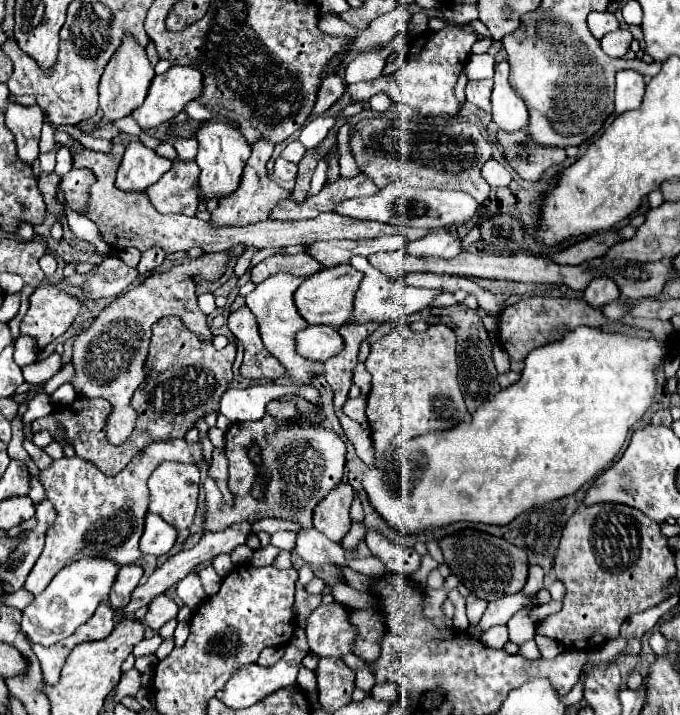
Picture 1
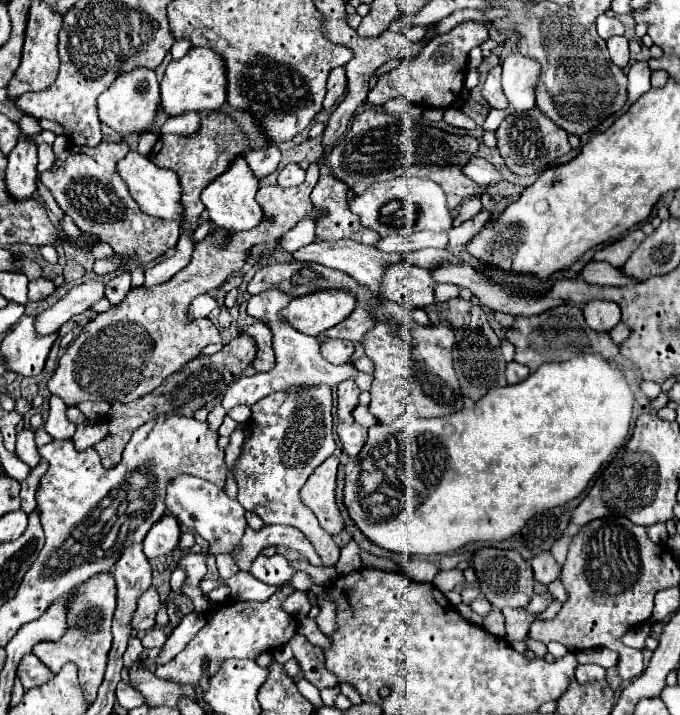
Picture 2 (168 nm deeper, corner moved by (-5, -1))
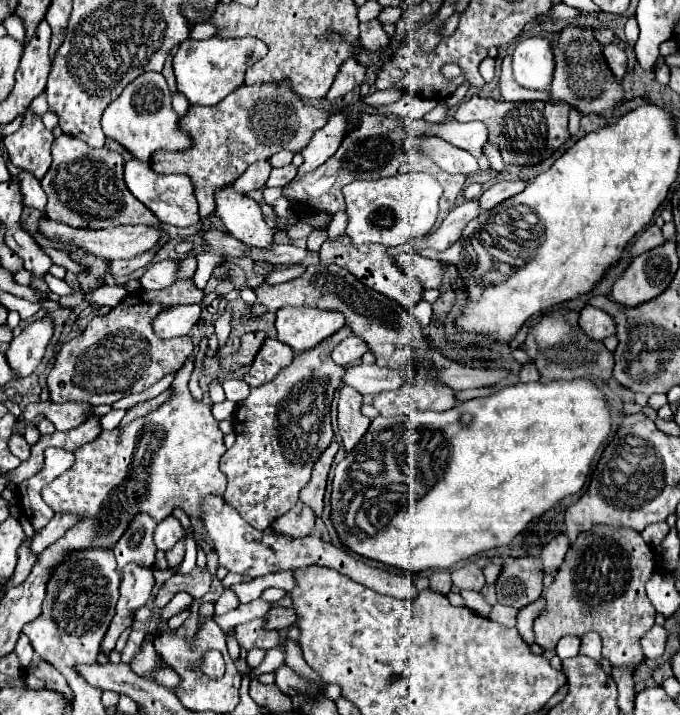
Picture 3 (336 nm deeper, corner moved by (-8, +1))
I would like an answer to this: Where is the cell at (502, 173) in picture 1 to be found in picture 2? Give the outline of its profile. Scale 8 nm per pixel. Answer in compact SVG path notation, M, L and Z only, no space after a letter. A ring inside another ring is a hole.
M479 157L469 159L469 163L463 167L463 171L465 171L465 177L473 179L473 181L479 183L481 187L489 187L489 185L493 185L495 181L501 179L499 171L497 171L489 161L479 159Z

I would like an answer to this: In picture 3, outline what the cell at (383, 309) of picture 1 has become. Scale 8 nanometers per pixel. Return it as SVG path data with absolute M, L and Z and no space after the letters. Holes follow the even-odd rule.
M344 325L332 337L320 341L320 345L298 353L292 365L280 371L274 381L252 389L248 401L242 401L234 415L236 443L220 459L220 469L228 477L228 489L224 491L224 499L234 505L244 521L248 521L258 531L266 531L276 517L288 513L300 501L300 491L308 485L314 463L334 441L334 431L330 425L330 403L336 387L342 381L344 367L332 363L330 353L348 335L352 335L352 331L348 329L348 325Z

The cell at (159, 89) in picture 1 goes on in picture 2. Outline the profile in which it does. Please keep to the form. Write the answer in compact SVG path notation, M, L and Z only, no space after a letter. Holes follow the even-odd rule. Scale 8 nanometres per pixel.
M191 47L185 57L171 61L161 81L161 107L167 115L179 115L183 111L215 111L227 99L227 79L221 55L209 47Z

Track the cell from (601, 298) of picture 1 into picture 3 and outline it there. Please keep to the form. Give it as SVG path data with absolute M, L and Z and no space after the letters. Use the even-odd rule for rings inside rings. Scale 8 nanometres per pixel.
M586 305L580 311L580 327L584 329L586 335L590 335L592 339L600 339L600 341L604 337L610 337L616 333L614 317L598 307L592 307L592 305Z

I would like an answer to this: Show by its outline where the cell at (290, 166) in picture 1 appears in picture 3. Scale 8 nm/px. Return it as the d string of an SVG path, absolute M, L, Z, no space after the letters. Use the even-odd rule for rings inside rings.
M292 163L286 165L286 167L272 169L270 179L266 181L266 187L284 187L284 185L288 185L294 177L296 177L296 167L294 167Z

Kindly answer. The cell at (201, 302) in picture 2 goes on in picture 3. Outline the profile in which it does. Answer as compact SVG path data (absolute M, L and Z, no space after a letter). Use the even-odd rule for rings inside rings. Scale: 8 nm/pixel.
M200 303L166 309L164 313L160 313L160 317L156 317L156 333L160 333L160 337L188 335L190 329L198 323L200 315L202 315Z

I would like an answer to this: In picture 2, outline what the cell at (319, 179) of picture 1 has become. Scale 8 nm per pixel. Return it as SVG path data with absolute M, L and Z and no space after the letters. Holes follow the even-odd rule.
M301 221L279 239L279 245L285 251L293 253L293 251L297 251L297 249L301 249L313 241L315 241L315 223L313 221Z

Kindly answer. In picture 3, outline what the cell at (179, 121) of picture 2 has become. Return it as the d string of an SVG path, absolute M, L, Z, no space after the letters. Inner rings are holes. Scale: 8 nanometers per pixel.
M174 93L172 97L172 107L176 111L176 115L182 119L184 115L188 115L188 109L190 109L190 103L186 97L180 97L180 93Z

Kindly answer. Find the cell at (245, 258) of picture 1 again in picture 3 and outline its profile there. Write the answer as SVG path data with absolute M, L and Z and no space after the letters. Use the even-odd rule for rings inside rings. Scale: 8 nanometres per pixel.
M226 307L223 314L215 323L215 333L218 338L218 349L221 349L225 345L229 337L229 334L231 332L230 322L232 320L232 317L232 311Z

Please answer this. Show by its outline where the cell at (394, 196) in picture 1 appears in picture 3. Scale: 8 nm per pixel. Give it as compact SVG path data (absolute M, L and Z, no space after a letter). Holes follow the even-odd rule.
M406 173L406 175L394 175L388 179L374 179L374 181L352 181L344 187L346 197L346 211L348 211L348 229L346 235L350 235L352 243L382 243L386 247L396 247L408 241L414 241L416 237L424 237L428 233L438 217L438 201L442 197L442 185L430 177L428 173Z

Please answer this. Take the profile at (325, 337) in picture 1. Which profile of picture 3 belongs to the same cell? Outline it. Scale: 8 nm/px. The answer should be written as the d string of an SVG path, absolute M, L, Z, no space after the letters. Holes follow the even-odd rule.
M350 335L350 337L342 339L342 341L334 347L334 351L332 351L332 359L334 359L338 365L348 367L350 363L360 361L360 357L362 357L366 351L368 351L368 345L366 345L360 337Z

